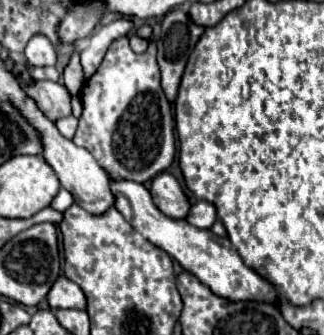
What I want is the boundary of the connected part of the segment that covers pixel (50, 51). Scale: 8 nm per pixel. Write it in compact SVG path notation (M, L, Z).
M35 35L27 47L25 47L25 59L29 65L33 67L47 67L47 65L55 65L55 47L47 41L47 37L43 35Z

